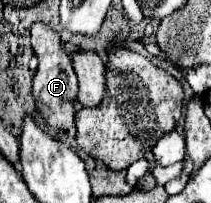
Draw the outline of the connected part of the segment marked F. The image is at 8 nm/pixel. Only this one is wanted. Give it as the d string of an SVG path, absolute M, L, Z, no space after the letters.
M45 24L31 26L31 44L39 58L39 66L33 78L33 98L37 110L55 132L67 132L75 126L75 102L77 102L77 76L71 66L71 58L61 50L61 40L55 30Z

